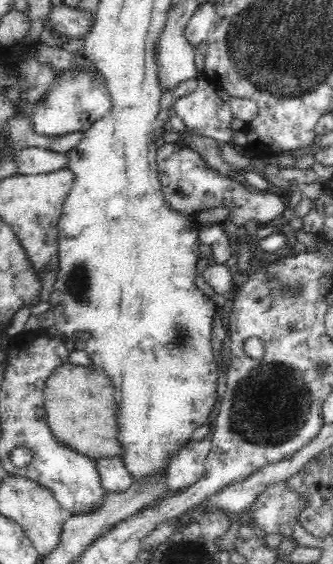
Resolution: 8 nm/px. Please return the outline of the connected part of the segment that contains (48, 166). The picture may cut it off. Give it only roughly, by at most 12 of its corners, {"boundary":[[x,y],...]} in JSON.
{"boundary":[[45,149],[16,152],[18,174],[69,169],[69,157]]}

